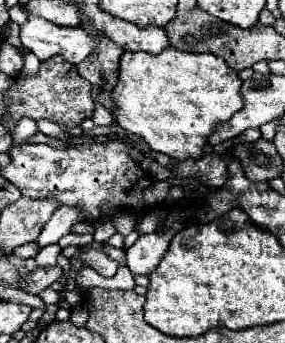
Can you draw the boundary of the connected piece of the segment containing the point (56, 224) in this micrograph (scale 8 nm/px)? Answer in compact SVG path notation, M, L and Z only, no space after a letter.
M58 208L52 218L46 222L46 226L42 228L40 236L36 238L36 244L38 248L44 248L48 244L56 244L62 236L70 234L70 228L76 224L76 222L82 222L84 216L80 214L80 210L72 210L72 208Z

